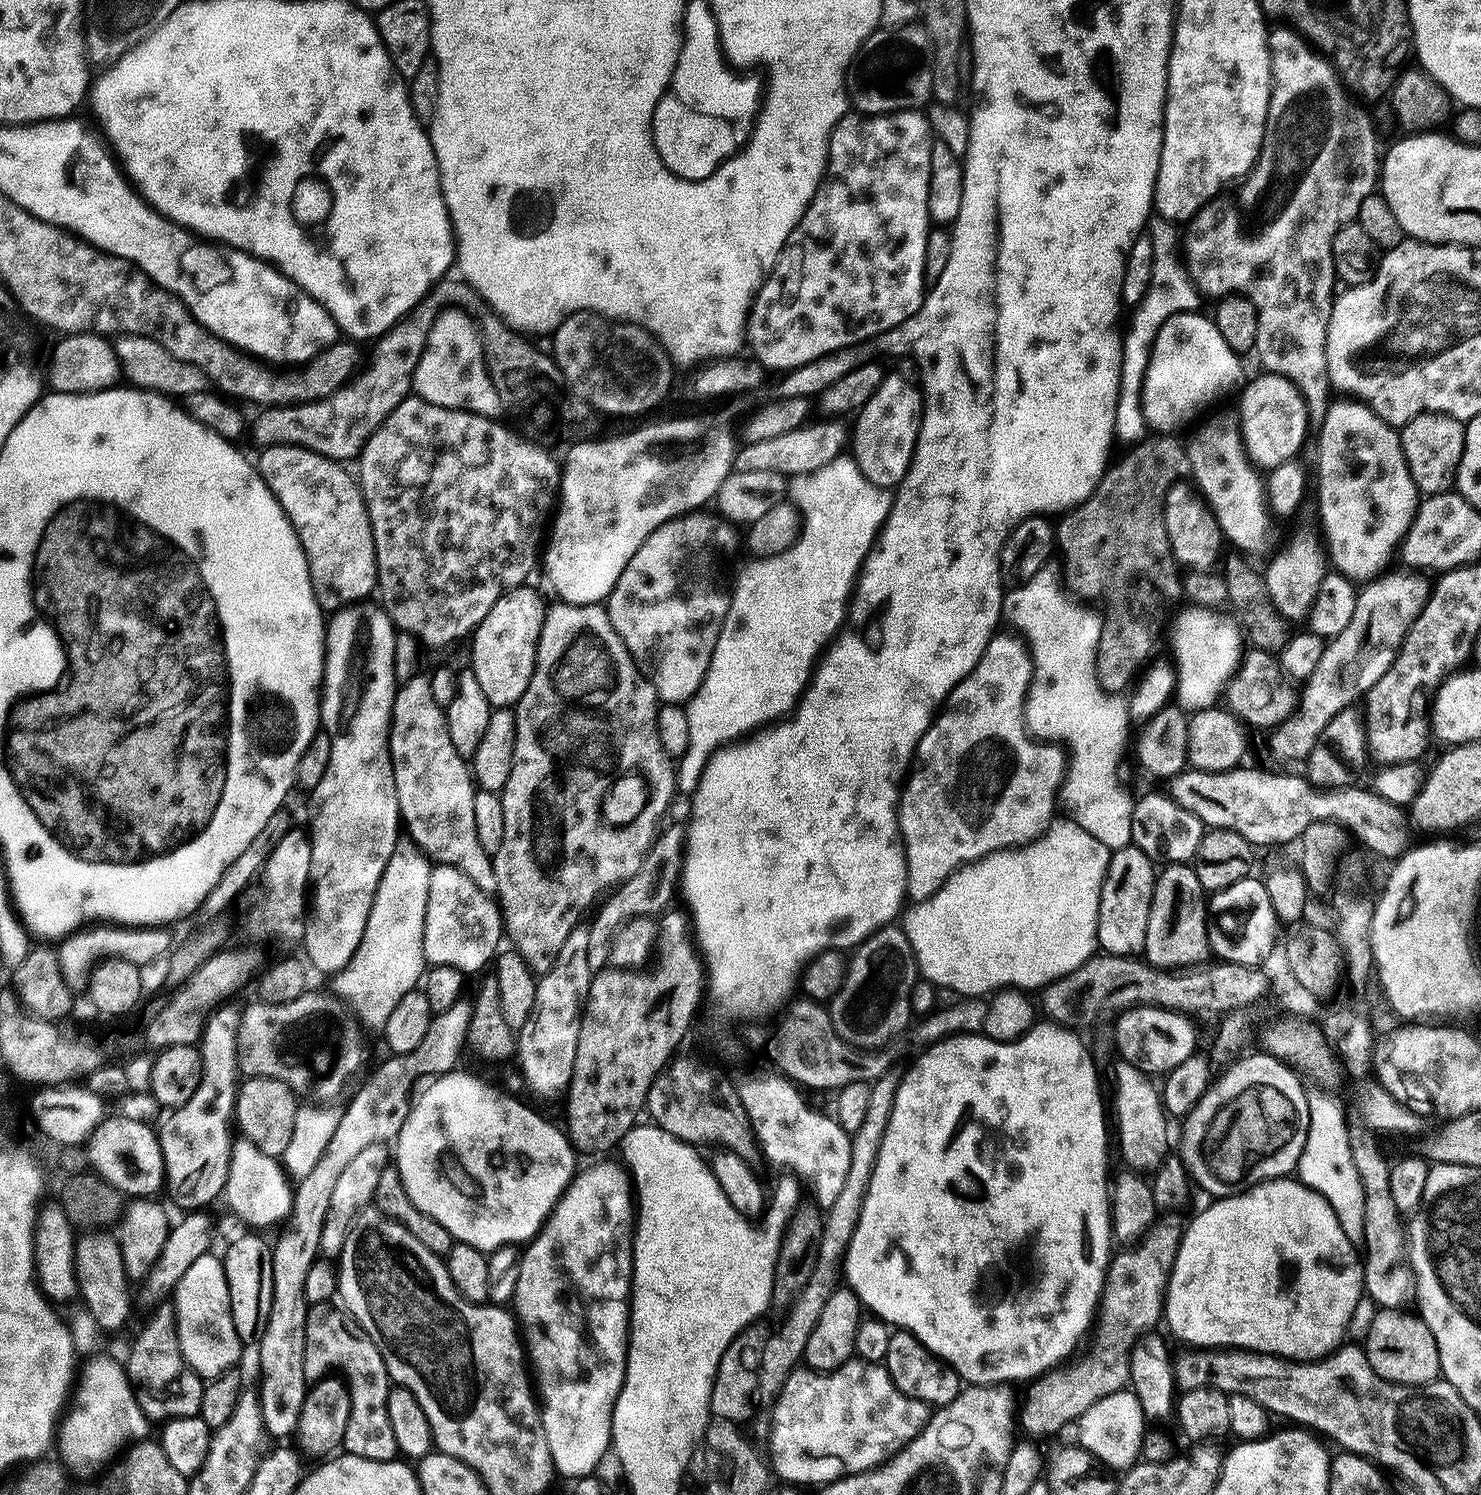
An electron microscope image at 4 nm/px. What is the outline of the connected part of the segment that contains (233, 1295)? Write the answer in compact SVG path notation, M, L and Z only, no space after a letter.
M259 1235L235 1237L223 1260L224 1273L230 1294L230 1310L234 1318L234 1330L241 1345L259 1345L270 1318L272 1305L272 1252L259 1240Z

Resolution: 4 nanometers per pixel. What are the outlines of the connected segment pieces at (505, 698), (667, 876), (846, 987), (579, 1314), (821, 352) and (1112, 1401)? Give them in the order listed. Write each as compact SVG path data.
M529 586L511 588L505 592L494 606L490 606L490 614L482 618L482 622L471 633L472 664L470 671L478 678L478 686L488 699L493 709L512 708L522 698L526 686L532 677L532 667L536 661L536 643L540 637L546 604Z
M672 822L669 825L668 829L665 827L651 841L640 869L630 879L625 880L623 884L619 885L607 897L609 900L604 905L601 903L595 909L595 912L597 911L596 917L593 918L592 924L589 923L587 925L590 946L586 946L590 970L594 974L602 972L605 968L609 967L608 956L611 954L612 940L615 939L617 932L629 920L635 920L637 917L651 917L653 914L656 914L652 912L660 912L667 906L668 899L675 892L677 895L678 885L682 880L682 865L685 862L686 832L679 823Z
M885 926L855 945L852 954L842 986L830 1001L833 1030L857 1048L878 1048L899 1037L908 1019L913 1019L910 998L918 979L916 953L903 927Z
M596 1164L578 1173L544 1229L518 1260L514 1312L522 1329L526 1356L542 1405L540 1420L550 1446L553 1469L559 1475L561 1472L571 1478L593 1475L604 1451L609 1451L612 1406L624 1381L632 1282L634 1194L630 1189L629 1175L623 1167L620 1168L612 1164Z
M923 111L891 112L889 116L864 116L845 114L834 126L832 136L828 140L828 163L820 184L816 188L814 198L808 203L808 209L802 214L798 226L790 234L787 245L780 252L775 264L765 275L764 283L748 314L746 325L746 344L752 347L755 363L765 370L788 374L805 364L812 364L828 356L831 352L842 352L851 349L851 344L860 344L863 340L878 338L884 332L896 329L906 322L920 308L926 291L924 263L926 262L926 238L930 231L928 215L928 191L930 190L930 154L934 133Z
M1131 1390L1115 1392L1098 1402L1094 1402L1094 1406L1090 1406L1090 1410L1086 1410L1086 1414L1080 1416L1079 1423L1079 1447L1095 1456L1103 1467L1105 1464L1108 1467L1105 1469L1127 1470L1137 1463L1144 1446L1146 1421L1135 1392Z

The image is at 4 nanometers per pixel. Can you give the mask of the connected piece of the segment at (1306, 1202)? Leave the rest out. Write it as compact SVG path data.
M1281 1178L1267 1180L1265 1184L1258 1184L1255 1188L1240 1193L1238 1196L1225 1196L1211 1201L1209 1208L1204 1208L1192 1221L1188 1228L1183 1229L1180 1245L1172 1263L1172 1270L1168 1273L1168 1290L1164 1293L1163 1323L1168 1323L1172 1336L1184 1344L1192 1344L1196 1350L1243 1350L1245 1352L1265 1352L1267 1356L1282 1356L1286 1360L1311 1362L1322 1360L1325 1356L1341 1347L1345 1339L1344 1327L1348 1320L1340 1316L1340 1303L1344 1300L1344 1312L1352 1316L1360 1304L1360 1296L1365 1295L1364 1267L1361 1253L1356 1253L1357 1245L1342 1230L1334 1210L1328 1204L1325 1196L1306 1187L1296 1178Z

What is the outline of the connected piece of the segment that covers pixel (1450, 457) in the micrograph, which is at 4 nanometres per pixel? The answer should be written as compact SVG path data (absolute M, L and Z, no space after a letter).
M1423 412L1400 429L1400 445L1410 470L1410 478L1424 494L1447 492L1453 487L1454 473L1464 453L1465 421L1441 412Z

